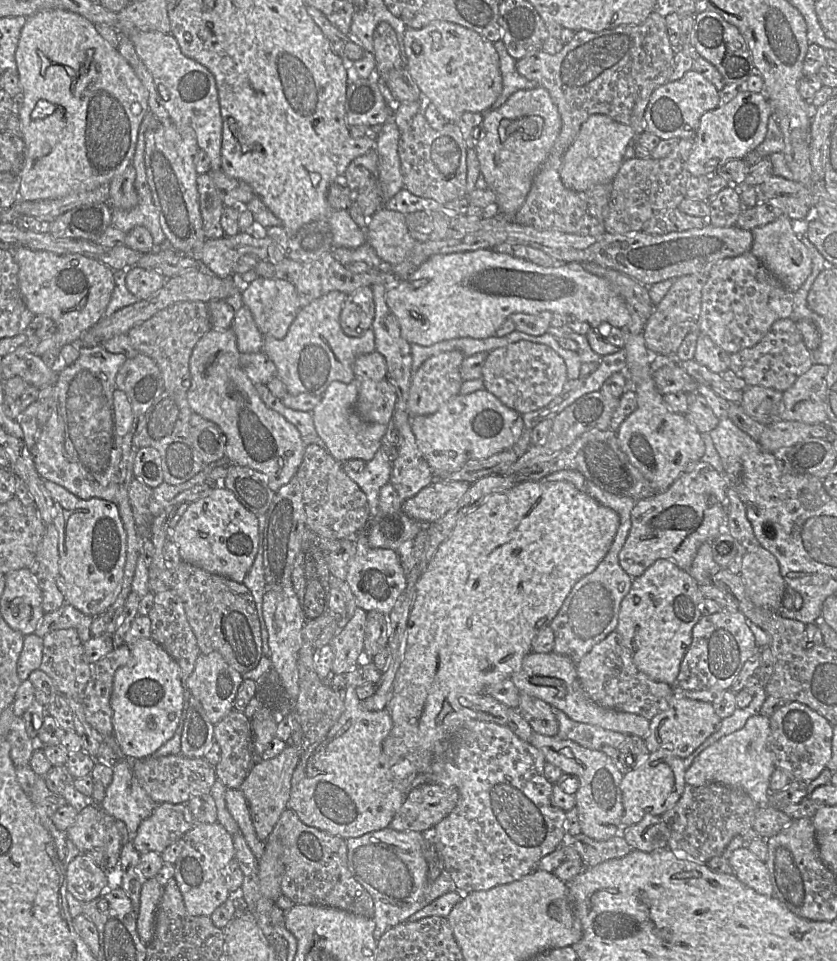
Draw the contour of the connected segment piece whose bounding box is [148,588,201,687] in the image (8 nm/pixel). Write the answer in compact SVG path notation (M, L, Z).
M173 589L154 593L154 603L148 613L151 621L151 638L158 643L178 663L183 687L194 670L196 660L201 654L198 642L188 622L180 597Z

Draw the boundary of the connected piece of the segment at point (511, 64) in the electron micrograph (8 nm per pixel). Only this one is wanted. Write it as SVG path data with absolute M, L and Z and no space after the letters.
M502 40L493 43L499 56L500 71L502 75L502 91L491 106L492 110L500 108L511 94L518 90L533 89L538 86L534 81L520 75L516 69L516 60L509 55Z

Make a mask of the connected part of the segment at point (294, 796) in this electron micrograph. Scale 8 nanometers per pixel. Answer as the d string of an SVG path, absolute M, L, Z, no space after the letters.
M348 686L343 699L344 712L328 734L314 743L307 743L305 739L305 749L302 749L292 775L288 807L298 814L304 824L346 840L389 827L408 794L415 787L432 782L429 781L429 775L410 775L403 780L393 776L382 747L393 728L388 708L380 711L367 710L358 698L354 686Z

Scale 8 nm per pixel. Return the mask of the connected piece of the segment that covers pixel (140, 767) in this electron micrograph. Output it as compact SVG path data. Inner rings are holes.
M181 753L135 760L133 771L141 787L156 804L187 804L195 796L210 793L217 779L215 766L209 764L204 758L189 758Z

